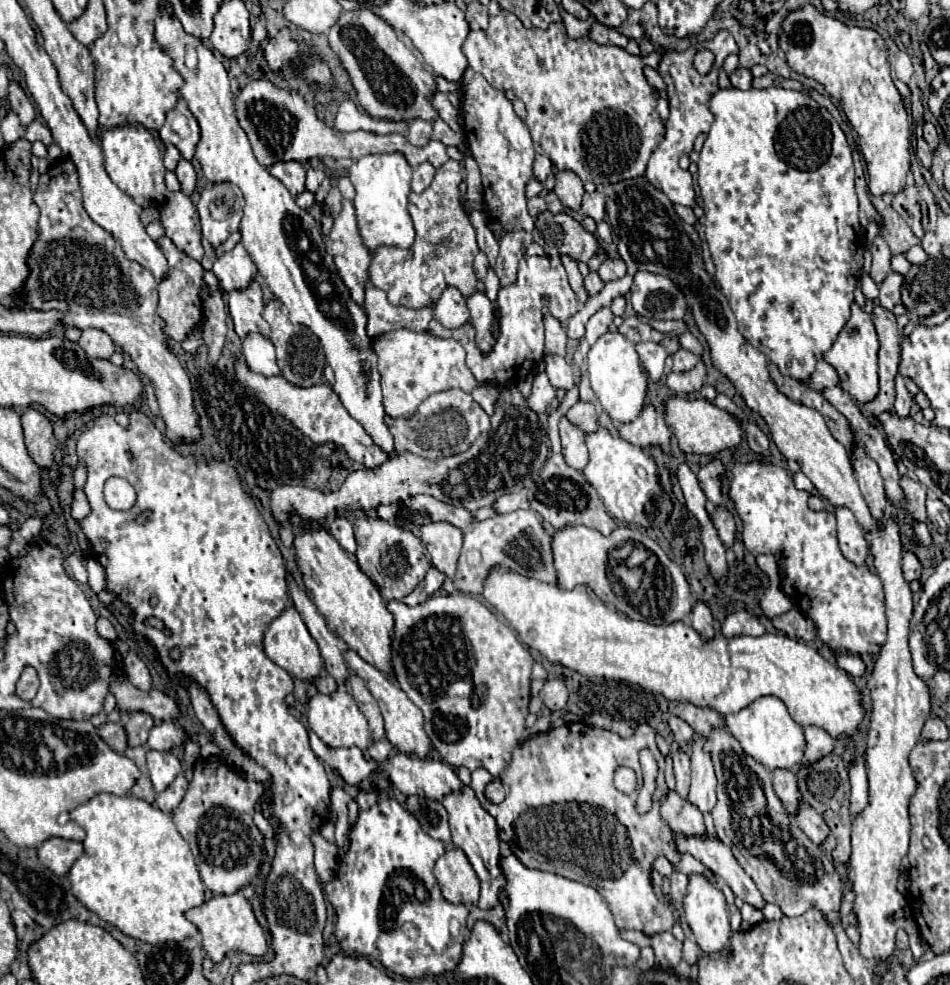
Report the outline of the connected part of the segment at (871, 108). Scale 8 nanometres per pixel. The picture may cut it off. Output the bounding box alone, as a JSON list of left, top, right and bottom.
[779,5,911,197]

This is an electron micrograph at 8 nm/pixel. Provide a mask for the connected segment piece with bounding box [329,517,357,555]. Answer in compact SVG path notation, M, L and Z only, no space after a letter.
M337 517L331 525L329 525L329 533L337 539L337 543L349 553L355 553L355 537L353 537L353 527L345 517Z

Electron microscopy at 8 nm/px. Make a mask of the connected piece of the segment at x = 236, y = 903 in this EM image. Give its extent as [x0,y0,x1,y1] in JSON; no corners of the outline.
[187,893,267,963]

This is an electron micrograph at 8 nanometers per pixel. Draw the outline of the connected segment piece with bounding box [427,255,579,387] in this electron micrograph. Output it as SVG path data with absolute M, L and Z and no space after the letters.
M523 257L519 261L519 273L517 281L501 287L499 297L497 297L497 309L499 309L499 327L501 333L497 337L495 347L491 353L483 355L475 343L475 329L470 323L465 323L459 329L445 329L439 321L429 323L429 333L439 335L439 337L453 337L457 339L463 349L467 351L467 367L475 375L477 381L493 381L493 385L499 387L511 387L515 383L511 381L521 381L525 375L543 359L543 307L555 317L563 327L567 325L567 319L577 313L577 297L573 289L569 287L567 271L561 263L561 259L551 259L551 257Z

